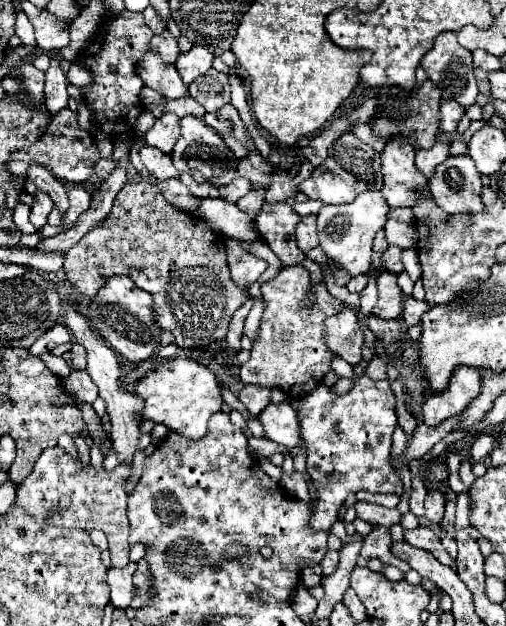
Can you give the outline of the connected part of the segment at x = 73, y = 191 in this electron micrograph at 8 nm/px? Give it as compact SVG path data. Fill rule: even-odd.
M73 185L67 191L67 197L69 197L69 211L63 217L63 225L71 227L79 219L79 215L89 209L89 205L91 205L91 193L87 189L83 189L81 185Z

